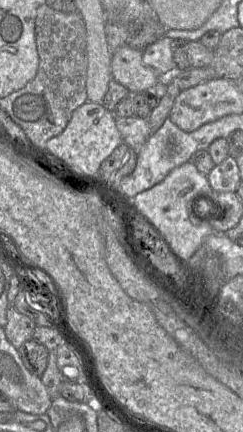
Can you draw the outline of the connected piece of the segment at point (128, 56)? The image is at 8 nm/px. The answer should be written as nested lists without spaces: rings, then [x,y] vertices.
[[[123,46],[111,57],[112,79],[126,87],[131,94],[144,92],[154,86],[161,77],[142,61],[143,50]]]

